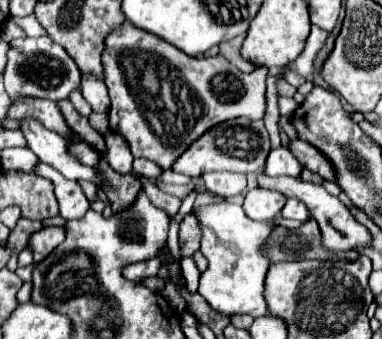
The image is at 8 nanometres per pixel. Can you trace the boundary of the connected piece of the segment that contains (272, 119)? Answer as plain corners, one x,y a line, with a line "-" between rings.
269,76
267,78
267,90
265,90
265,116
263,116
263,122
265,122
265,128
271,136
271,148
277,148
281,146
281,138
279,138
279,128
277,128
277,122
279,122
279,108
277,108
277,82
279,78
277,76

